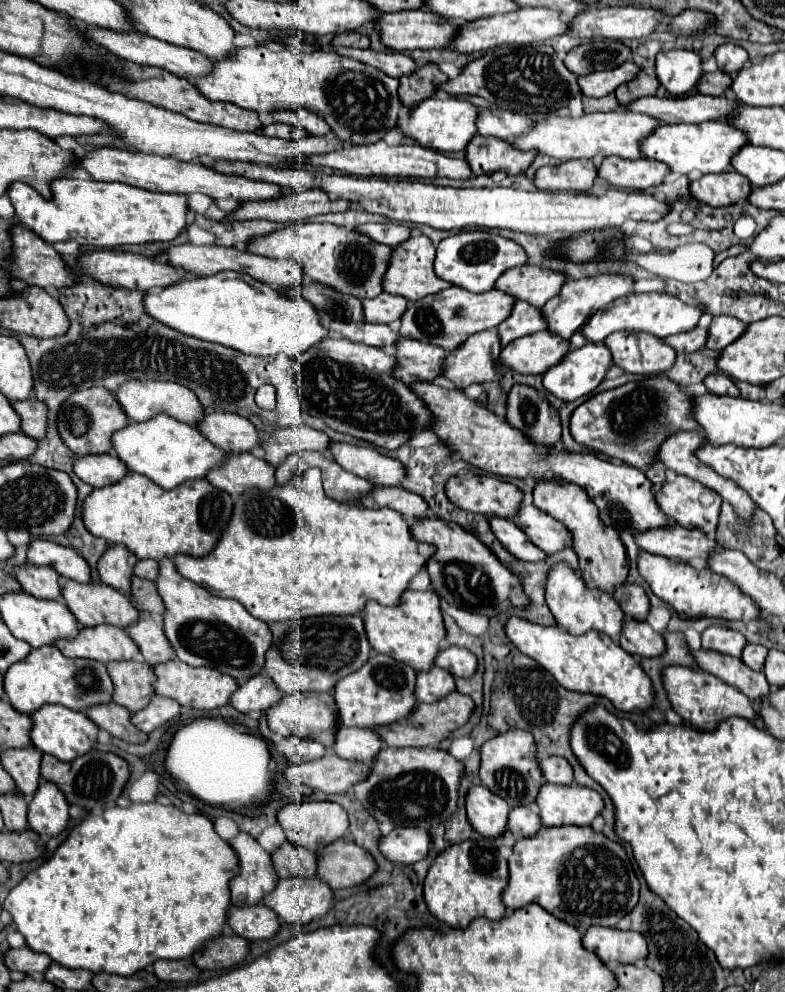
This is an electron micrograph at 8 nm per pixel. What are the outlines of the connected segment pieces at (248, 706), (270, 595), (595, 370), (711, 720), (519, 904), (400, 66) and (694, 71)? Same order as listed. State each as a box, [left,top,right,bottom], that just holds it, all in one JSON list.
[[231,674,283,714],[175,468,435,622],[543,344,611,402],[663,666,761,732],[503,826,639,930],[335,48,417,78],[657,50,703,96]]

